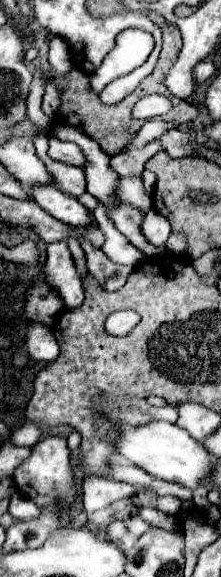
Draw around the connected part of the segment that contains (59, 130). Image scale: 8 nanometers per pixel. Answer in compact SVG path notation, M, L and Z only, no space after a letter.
M60 124L52 132L56 138L68 140L68 142L74 142L76 146L80 146L80 150L86 158L84 174L86 174L87 192L96 197L99 202L112 204L118 176L108 168L110 156L106 152L102 152L102 148L88 134L84 134L78 128Z

